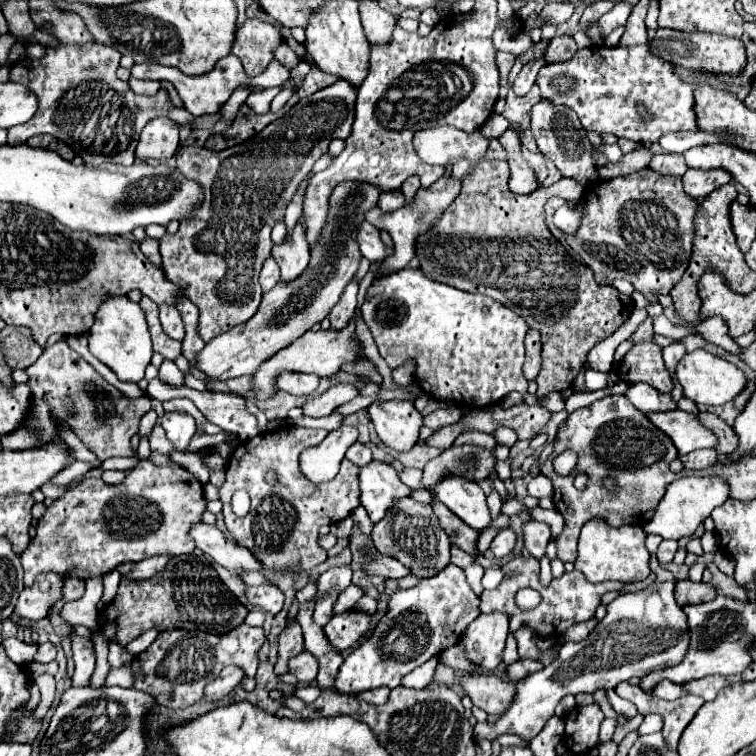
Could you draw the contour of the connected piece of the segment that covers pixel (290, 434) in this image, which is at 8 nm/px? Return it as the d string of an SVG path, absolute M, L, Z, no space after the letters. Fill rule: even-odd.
M284 425L274 431L260 433L258 437L240 443L226 465L226 483L220 487L220 501L224 503L224 523L238 545L250 549L268 571L274 573L298 573L310 571L320 565L328 553L318 547L318 529L322 525L334 525L346 519L360 505L358 489L358 467L348 459L341 462L338 475L328 483L312 483L302 477L298 467L300 453L318 445L328 431L302 429ZM274 469L278 473L278 485L272 489L264 483L264 473ZM238 489L246 489L252 499L250 513L238 517L232 511L232 495ZM270 503L270 505L268 505Z

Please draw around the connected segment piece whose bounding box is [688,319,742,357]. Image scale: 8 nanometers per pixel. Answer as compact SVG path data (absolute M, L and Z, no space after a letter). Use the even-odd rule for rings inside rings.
M708 319L708 321L704 321L704 325L688 327L688 333L700 333L706 341L710 341L710 343L714 343L718 347L724 347L724 351L732 353L734 357L742 355L742 347L736 345L732 337L728 337L726 323L722 319Z

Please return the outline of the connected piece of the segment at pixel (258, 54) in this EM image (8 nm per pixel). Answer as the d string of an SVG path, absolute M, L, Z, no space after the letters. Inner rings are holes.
M248 19L242 25L236 25L234 43L230 55L236 55L246 69L246 75L256 77L266 71L274 59L274 51L284 43L278 29L270 23Z

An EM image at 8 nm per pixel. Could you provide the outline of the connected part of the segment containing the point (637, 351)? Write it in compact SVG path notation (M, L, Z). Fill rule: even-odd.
M646 317L636 333L630 337L634 347L626 353L626 357L618 363L616 373L618 379L626 383L638 383L644 381L658 389L660 393L670 393L674 383L672 377L662 361L662 349L652 343L652 317Z

